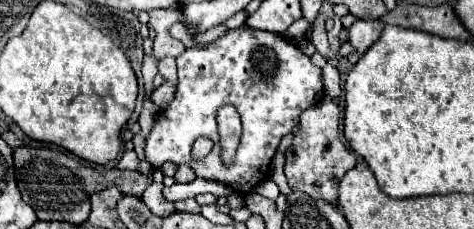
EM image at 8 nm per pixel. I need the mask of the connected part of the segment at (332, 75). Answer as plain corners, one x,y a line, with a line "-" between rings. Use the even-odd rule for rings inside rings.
326,63
326,67
322,69
322,81
324,81
324,91
328,97
340,97
340,73
334,65

